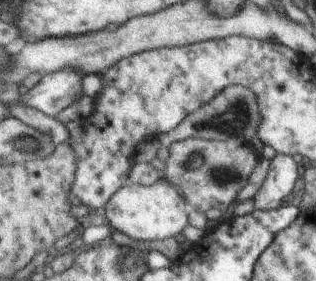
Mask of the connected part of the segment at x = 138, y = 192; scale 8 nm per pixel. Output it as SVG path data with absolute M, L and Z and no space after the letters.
M158 179L148 186L126 183L111 198L104 207L104 217L114 230L123 233L138 241L161 240L171 235L177 235L185 223L185 201L179 197L179 193L163 179Z

